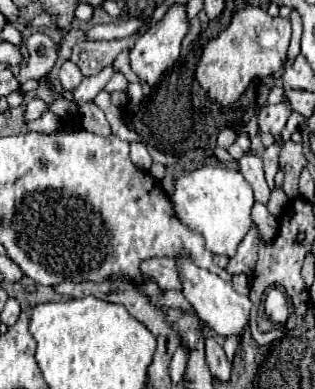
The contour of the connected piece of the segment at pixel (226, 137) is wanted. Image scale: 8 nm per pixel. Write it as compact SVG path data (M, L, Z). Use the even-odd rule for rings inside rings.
M226 128L218 135L217 147L228 149L228 147L230 147L230 145L236 141L236 138L237 134L231 128Z

